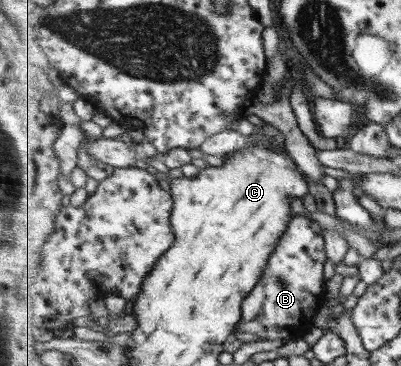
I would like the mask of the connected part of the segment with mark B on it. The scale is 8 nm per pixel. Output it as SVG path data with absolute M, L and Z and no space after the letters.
M293 214L287 232L269 258L269 266L242 306L243 321L235 335L241 342L275 338L302 338L314 325L315 310L322 308L327 261L326 238L319 222L309 216Z

